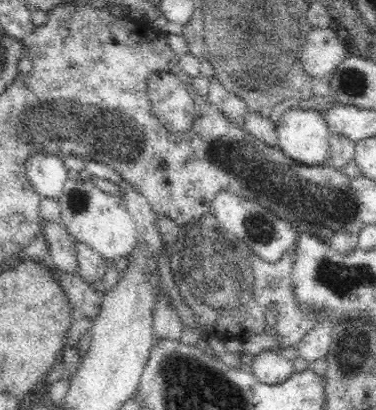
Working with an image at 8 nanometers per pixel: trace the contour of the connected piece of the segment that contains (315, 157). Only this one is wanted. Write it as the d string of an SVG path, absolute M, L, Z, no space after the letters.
M290 110L276 123L278 147L295 162L324 166L330 157L330 128L314 110Z

